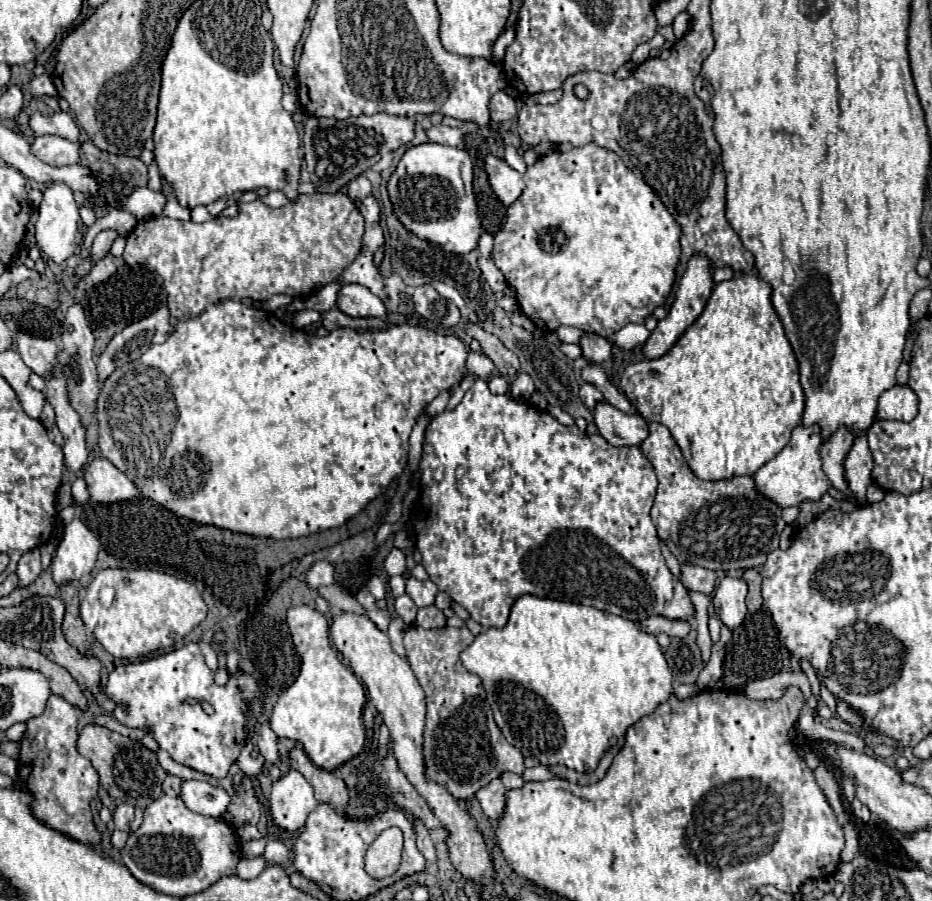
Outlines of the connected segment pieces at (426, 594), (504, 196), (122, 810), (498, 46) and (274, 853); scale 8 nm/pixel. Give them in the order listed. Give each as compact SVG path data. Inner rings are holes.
M414 577L406 579L406 595L416 603L416 607L428 607L434 603L434 597L438 593L438 587L428 581L418 581Z
M488 155L486 173L488 173L488 181L490 181L494 193L506 207L510 207L522 195L522 191L524 191L522 175L518 171L514 171L512 167L508 167L504 159Z
M120 803L114 811L114 825L120 831L130 831L130 821L134 819L134 805Z
M504 33L496 43L494 43L494 47L492 47L492 63L496 63L496 65L500 65L502 63L502 59L504 59L504 51L506 51L506 47L508 47L508 43L512 41L512 33Z
M268 839L266 851L264 851L264 859L266 859L268 865L284 865L284 863L290 859L290 853L288 853L288 849L284 847L282 841Z

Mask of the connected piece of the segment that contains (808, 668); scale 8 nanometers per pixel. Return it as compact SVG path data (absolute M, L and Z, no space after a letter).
M800 661L800 669L808 675L808 681L810 681L810 685L812 685L812 691L814 691L814 695L820 699L820 681L818 681L818 677L816 677L816 671L812 669L812 665L810 665L808 661Z

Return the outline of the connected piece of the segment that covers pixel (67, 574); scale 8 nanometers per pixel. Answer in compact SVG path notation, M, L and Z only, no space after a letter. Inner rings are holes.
M80 519L70 521L64 527L62 541L52 559L52 577L56 585L80 579L90 573L96 565L96 555L100 551L100 541L94 531L90 531Z

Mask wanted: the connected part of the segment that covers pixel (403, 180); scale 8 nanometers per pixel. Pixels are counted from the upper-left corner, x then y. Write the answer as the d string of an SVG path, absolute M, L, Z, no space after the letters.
M422 143L404 153L388 181L388 193L396 217L408 231L440 245L440 249L448 253L464 255L478 247L478 239L482 235L472 181L474 161L468 149Z

